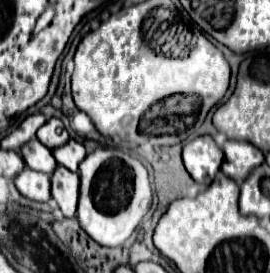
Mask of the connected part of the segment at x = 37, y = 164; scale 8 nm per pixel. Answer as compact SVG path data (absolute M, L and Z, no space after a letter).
M37 139L27 141L19 149L19 153L21 153L21 157L23 157L23 161L29 169L35 169L35 171L41 171L41 173L51 173L51 169L55 169L55 165L57 165L51 149L41 145Z

